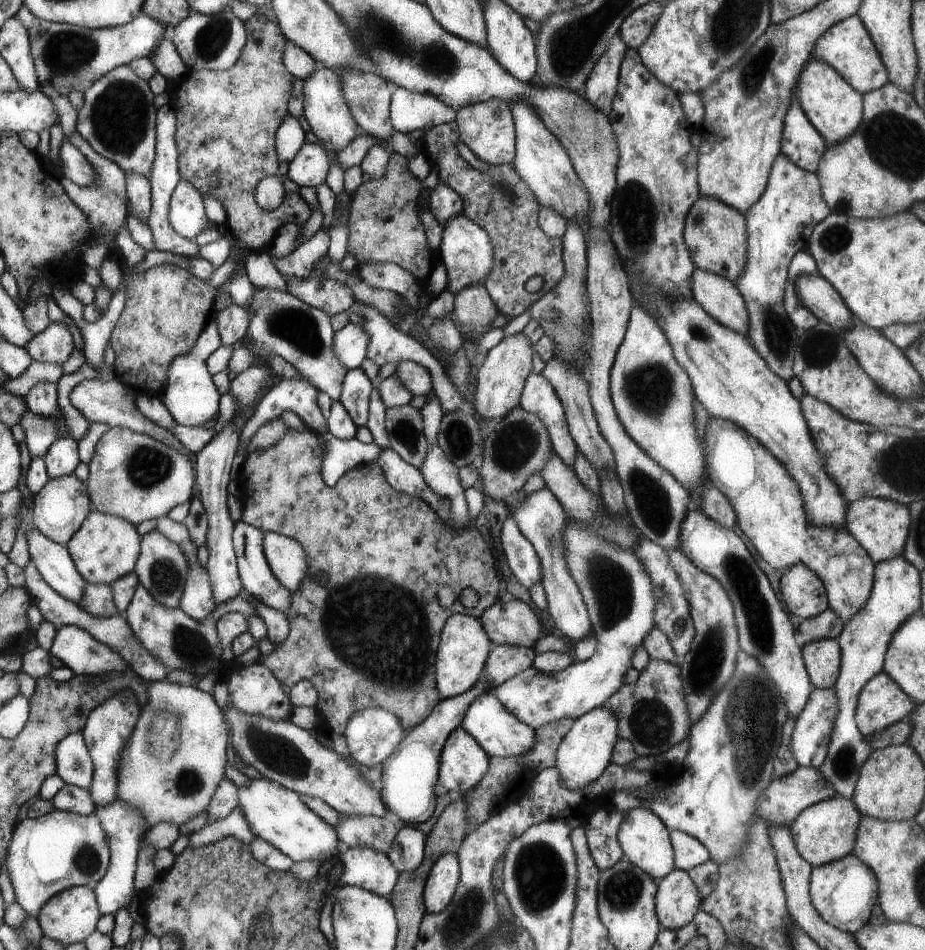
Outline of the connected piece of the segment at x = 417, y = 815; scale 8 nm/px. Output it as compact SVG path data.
M477 682L471 690L467 690L461 696L449 698L439 702L427 722L421 722L419 726L411 728L407 732L407 736L397 744L397 750L393 752L391 758L387 758L383 762L383 780L379 782L381 788L381 796L383 802L387 804L387 808L397 814L397 818L401 822L407 824L421 824L423 818L431 812L431 808L435 806L435 786L439 782L439 756L441 756L441 748L447 740L447 736L453 730L461 728L461 718L471 702L471 698L475 698L477 694L483 692L483 684Z

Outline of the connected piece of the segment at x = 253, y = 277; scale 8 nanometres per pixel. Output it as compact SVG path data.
M267 252L249 254L245 260L245 276L255 290L277 290L287 292L287 278L283 278L269 260Z

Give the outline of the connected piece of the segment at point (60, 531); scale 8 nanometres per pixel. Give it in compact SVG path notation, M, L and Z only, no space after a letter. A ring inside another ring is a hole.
M73 474L53 478L43 486L43 490L35 496L33 506L33 528L47 536L47 540L65 546L65 542L71 538L71 534L83 524L85 516L91 512L91 502L87 496L87 488L83 482L79 482Z

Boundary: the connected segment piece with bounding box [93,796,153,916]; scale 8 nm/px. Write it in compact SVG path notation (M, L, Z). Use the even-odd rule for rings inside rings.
M115 796L111 802L105 804L95 804L93 814L99 818L99 824L103 826L103 834L107 834L107 846L111 850L111 864L107 870L107 876L103 878L103 882L99 882L93 892L95 892L95 902L99 906L99 916L115 916L115 912L119 908L129 908L135 898L135 870L137 870L137 858L139 858L139 850L143 846L145 834L153 828L147 820L145 814L141 812L141 808L133 806L127 800L121 800L119 796Z

